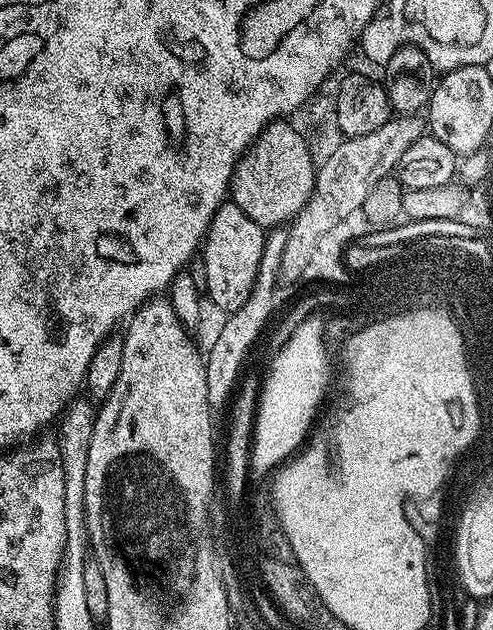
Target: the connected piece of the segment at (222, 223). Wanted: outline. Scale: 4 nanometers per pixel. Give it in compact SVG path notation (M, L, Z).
M231 200L222 202L215 212L203 243L207 286L205 294L224 312L243 308L253 291L255 276L259 272L259 259L263 257L266 231L243 208Z

